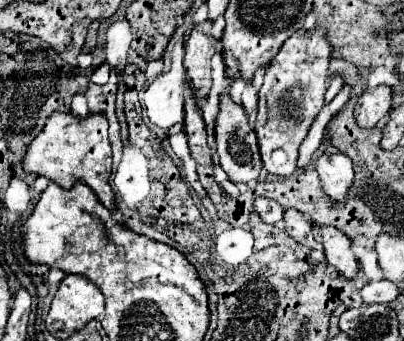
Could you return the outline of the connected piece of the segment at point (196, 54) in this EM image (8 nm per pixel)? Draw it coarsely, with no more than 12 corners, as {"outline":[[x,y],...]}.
{"outline":[[206,20],[186,38],[186,80],[196,98],[212,88],[218,42]]}

